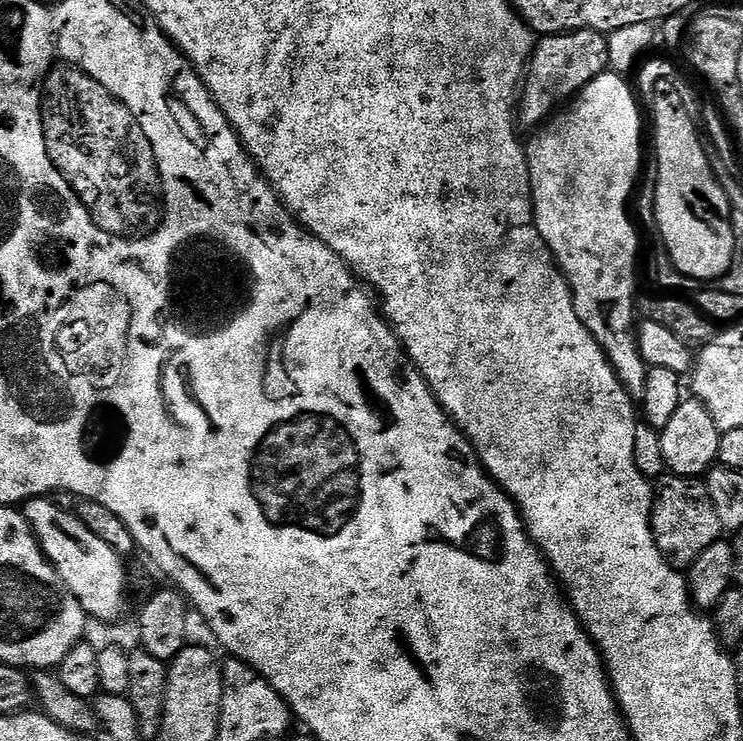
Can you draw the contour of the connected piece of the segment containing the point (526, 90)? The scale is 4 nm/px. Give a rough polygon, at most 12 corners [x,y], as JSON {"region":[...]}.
{"region":[[603,32],[544,36],[519,119],[543,125],[609,71]]}

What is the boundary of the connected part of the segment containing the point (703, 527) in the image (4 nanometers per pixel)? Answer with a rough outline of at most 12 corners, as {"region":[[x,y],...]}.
{"region":[[665,475],[652,533],[676,566],[721,539],[707,483]]}

